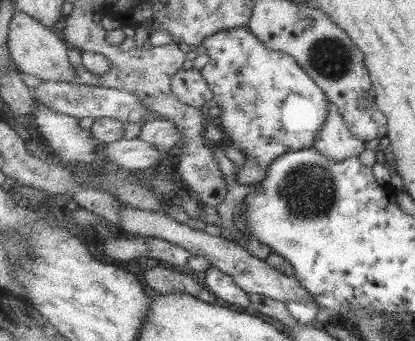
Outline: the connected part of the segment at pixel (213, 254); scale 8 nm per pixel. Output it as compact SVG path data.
M125 206L120 211L120 230L128 236L145 236L164 239L175 245L184 247L190 251L192 256L202 256L221 271L227 272L239 287L248 294L259 294L277 301L300 301L315 300L310 291L307 291L300 281L294 276L289 277L282 271L271 267L265 259L258 258L258 254L252 249L243 249L237 242L224 237L224 235L213 236L205 231L193 229L185 223L175 221L161 211L143 210Z

